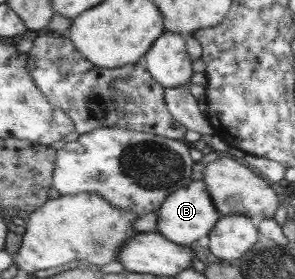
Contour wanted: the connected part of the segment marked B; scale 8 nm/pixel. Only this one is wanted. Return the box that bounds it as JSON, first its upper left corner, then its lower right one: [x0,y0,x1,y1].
[156,180,222,245]

